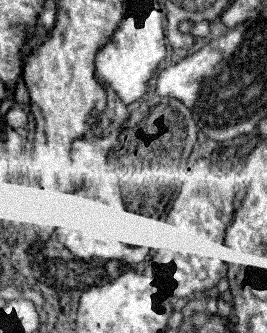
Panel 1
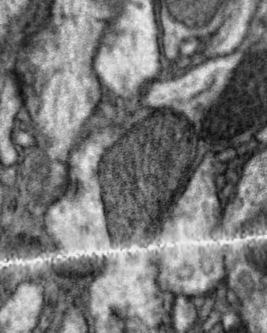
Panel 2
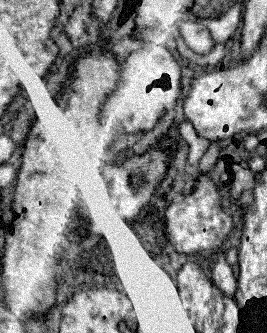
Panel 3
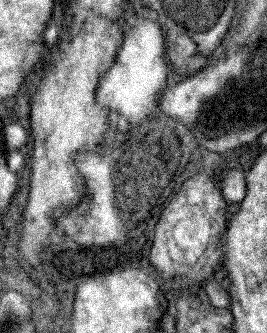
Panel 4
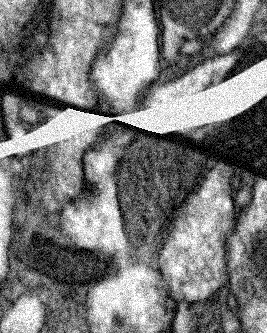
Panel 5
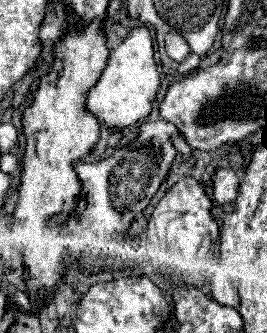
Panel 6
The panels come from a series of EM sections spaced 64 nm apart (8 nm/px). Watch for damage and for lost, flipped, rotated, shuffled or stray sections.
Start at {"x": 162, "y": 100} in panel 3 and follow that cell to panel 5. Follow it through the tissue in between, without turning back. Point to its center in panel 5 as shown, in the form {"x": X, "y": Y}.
{"x": 129, "y": 64}

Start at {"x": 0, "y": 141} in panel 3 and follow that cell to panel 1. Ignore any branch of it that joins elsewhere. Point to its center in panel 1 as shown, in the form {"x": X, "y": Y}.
{"x": 17, "y": 119}

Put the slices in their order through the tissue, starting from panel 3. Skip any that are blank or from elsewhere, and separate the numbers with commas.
3, 6, 4, 1, 5, 2

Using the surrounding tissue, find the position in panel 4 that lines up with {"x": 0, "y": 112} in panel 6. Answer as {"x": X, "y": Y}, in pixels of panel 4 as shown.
{"x": 7, "y": 112}

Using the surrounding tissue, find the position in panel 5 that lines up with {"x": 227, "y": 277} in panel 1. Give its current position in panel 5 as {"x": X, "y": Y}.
{"x": 230, "y": 279}

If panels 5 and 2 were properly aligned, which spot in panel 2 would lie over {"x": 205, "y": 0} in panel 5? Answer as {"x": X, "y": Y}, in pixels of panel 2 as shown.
{"x": 204, "y": 3}

